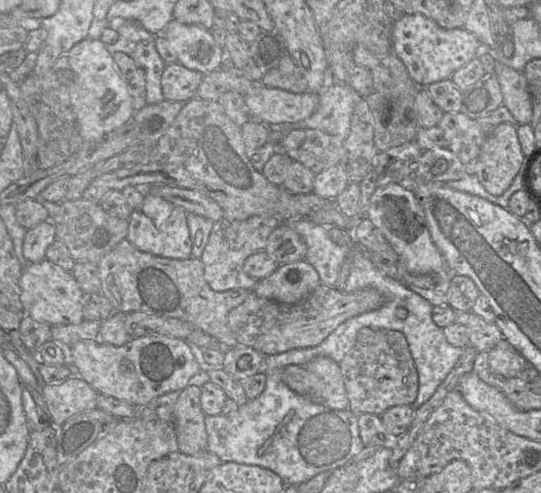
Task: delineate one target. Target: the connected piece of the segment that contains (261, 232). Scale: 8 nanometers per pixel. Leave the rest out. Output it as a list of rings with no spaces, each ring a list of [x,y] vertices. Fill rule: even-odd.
[[[262,215],[251,216],[242,221],[226,218],[215,221],[200,257],[204,265],[204,278],[209,286],[217,292],[233,288],[252,291],[259,280],[248,276],[243,270],[243,264],[249,256],[265,249],[270,233],[280,223],[275,217]]]

